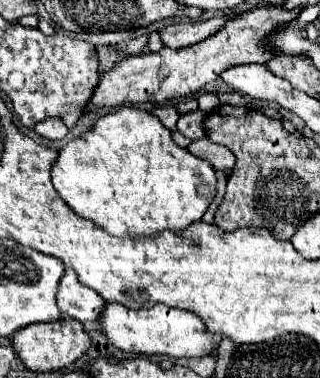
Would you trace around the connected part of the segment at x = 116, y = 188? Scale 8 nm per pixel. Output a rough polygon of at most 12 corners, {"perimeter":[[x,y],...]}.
{"perimeter":[[124,106],[70,140],[60,198],[112,236],[182,234],[206,160]]}

